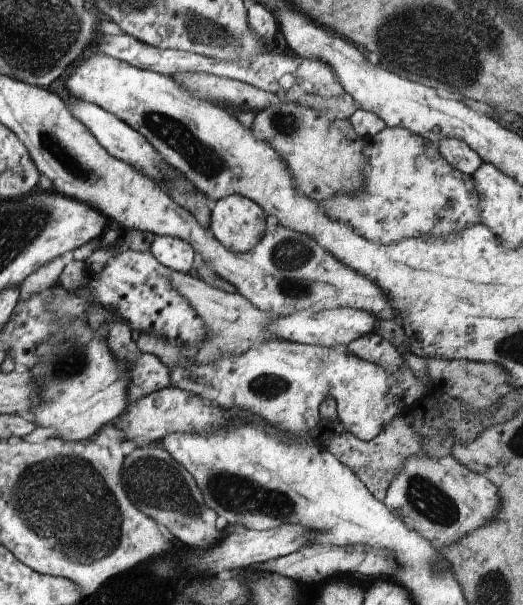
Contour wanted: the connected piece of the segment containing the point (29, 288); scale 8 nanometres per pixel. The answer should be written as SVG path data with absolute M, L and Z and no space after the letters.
M73 250L62 254L62 256L56 256L50 262L40 266L38 270L30 274L20 284L19 298L25 301L28 297L38 295L39 292L43 292L57 284L63 269L72 260Z

